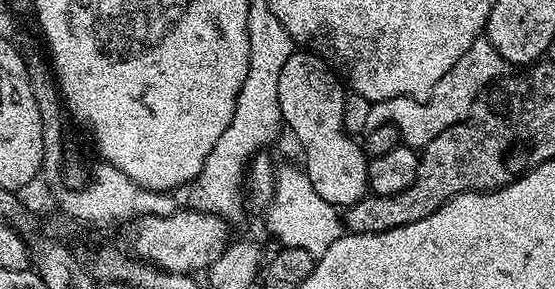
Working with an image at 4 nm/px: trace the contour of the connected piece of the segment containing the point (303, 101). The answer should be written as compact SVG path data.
M297 49L279 71L278 94L282 122L291 129L305 155L303 170L319 197L338 209L346 209L368 194L369 158L362 144L345 130L343 103L347 96L344 82L328 62L316 53Z

